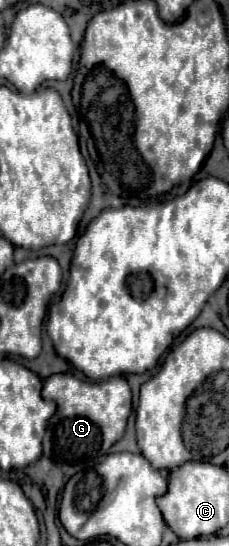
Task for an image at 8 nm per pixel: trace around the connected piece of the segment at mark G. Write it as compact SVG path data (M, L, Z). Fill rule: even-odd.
M71 373L51 375L43 381L43 397L53 399L57 403L55 415L49 419L45 437L43 437L43 455L55 461L59 467L77 467L77 469L91 469L93 465L101 463L109 453L111 445L119 441L125 433L127 419L131 415L131 389L125 377L109 377L105 381L79 381Z

